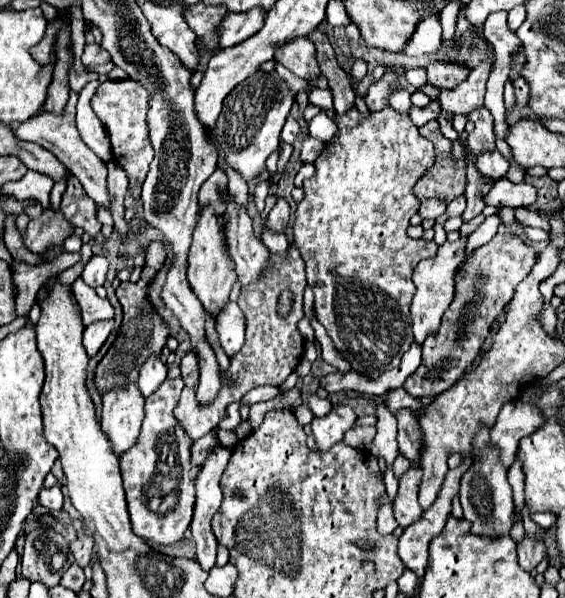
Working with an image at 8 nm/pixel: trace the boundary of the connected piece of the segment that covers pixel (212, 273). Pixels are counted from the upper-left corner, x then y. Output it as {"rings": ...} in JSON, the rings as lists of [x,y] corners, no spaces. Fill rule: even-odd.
{"rings":[[[210,205],[204,207],[198,215],[198,223],[196,223],[196,229],[192,233],[192,245],[188,251],[186,275],[188,275],[188,283],[190,283],[192,291],[198,295],[204,309],[216,317],[216,313],[228,301],[230,289],[236,281],[236,271],[234,271],[234,261],[230,257],[224,233],[222,233],[222,225],[220,225],[220,221],[218,221],[218,217]]]}

